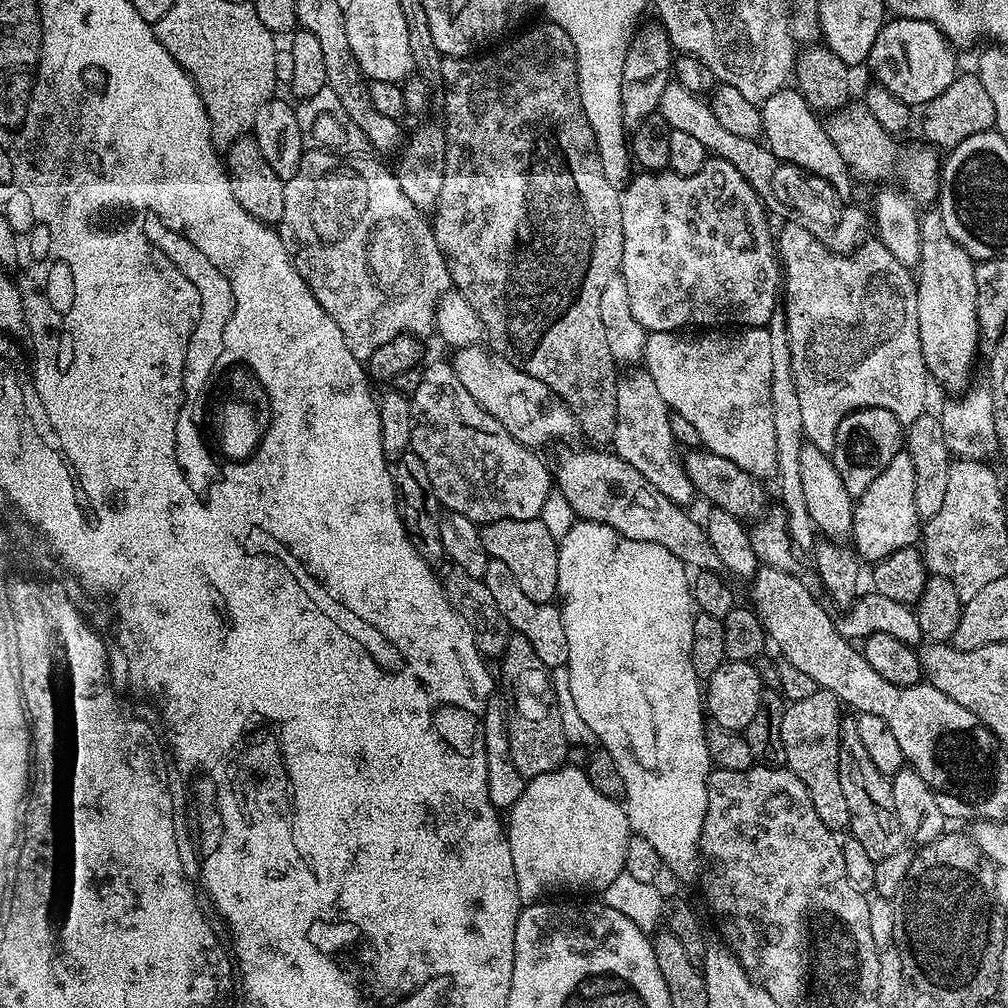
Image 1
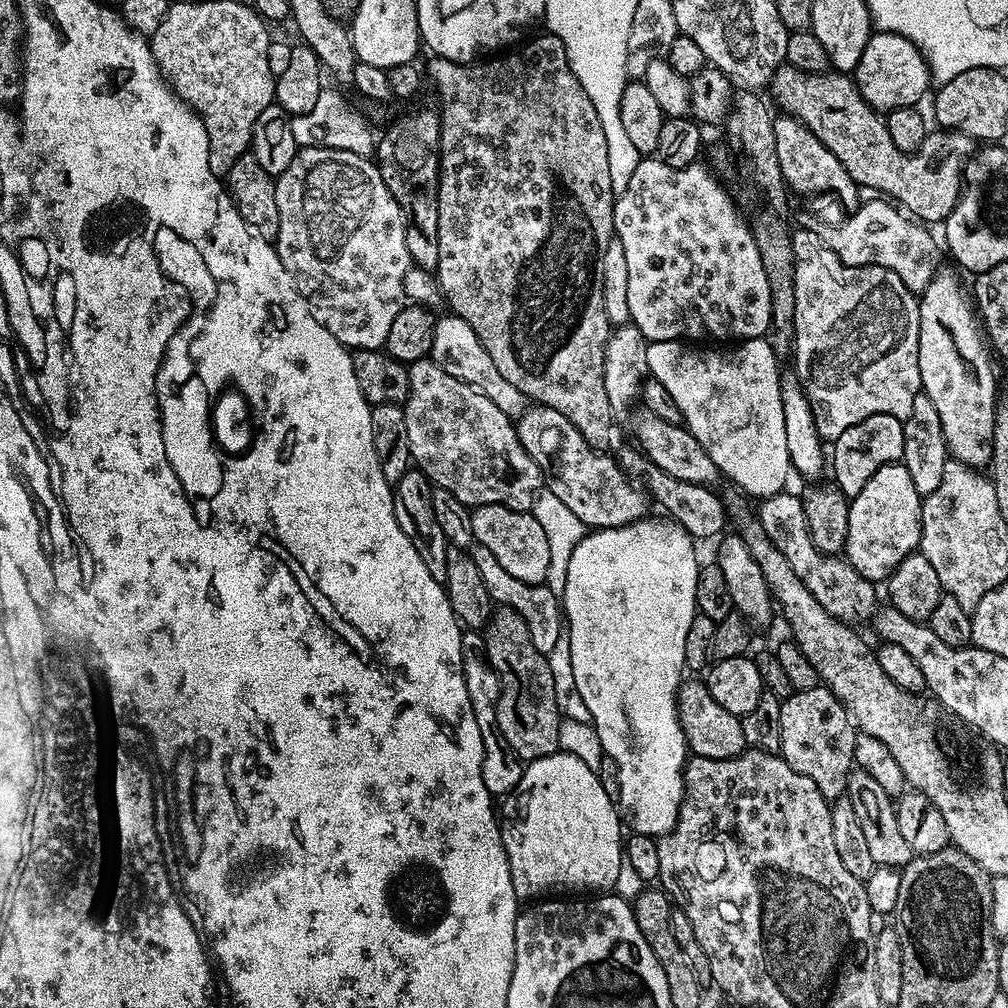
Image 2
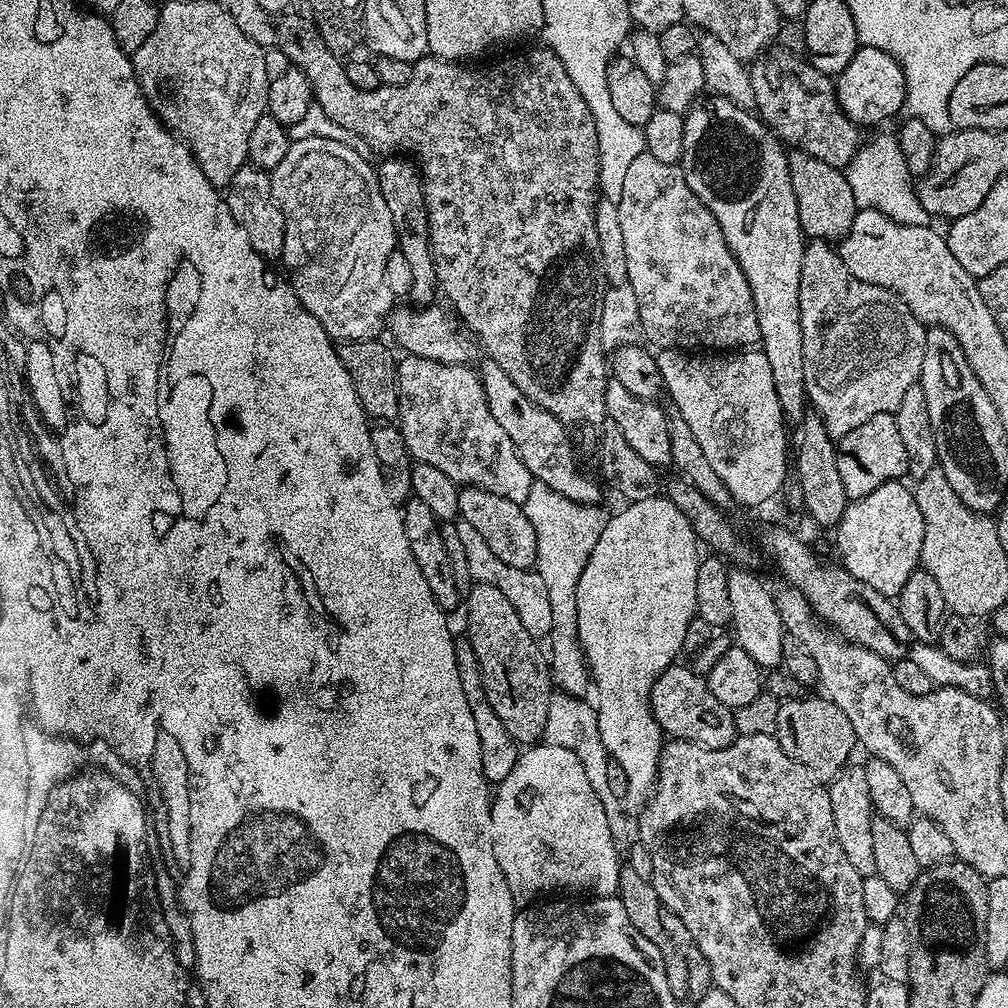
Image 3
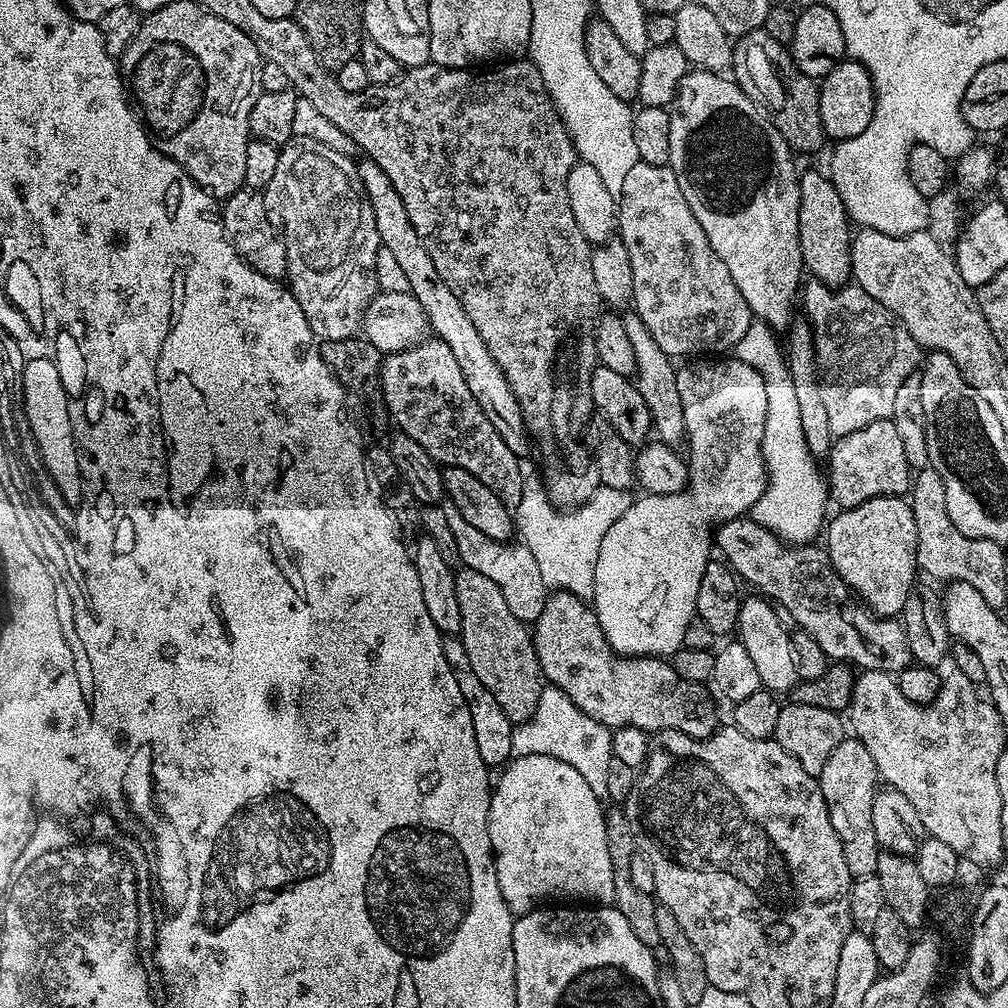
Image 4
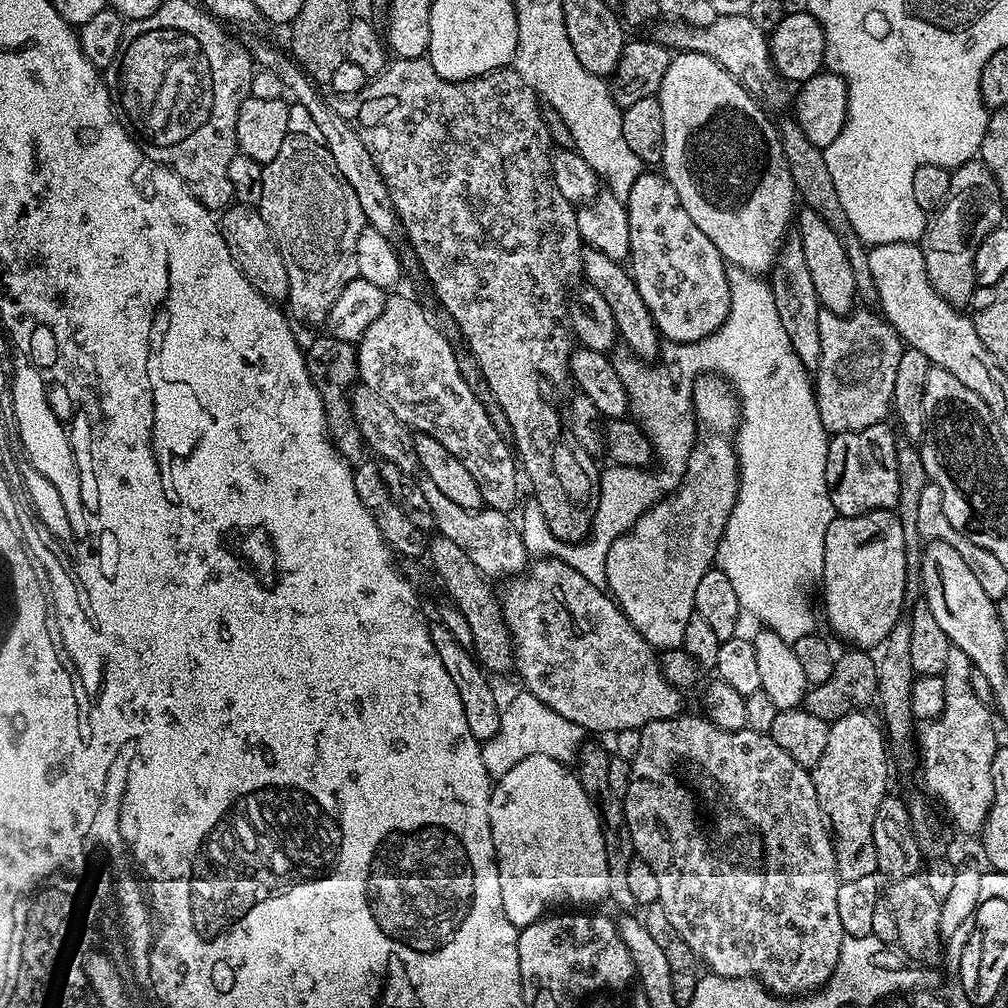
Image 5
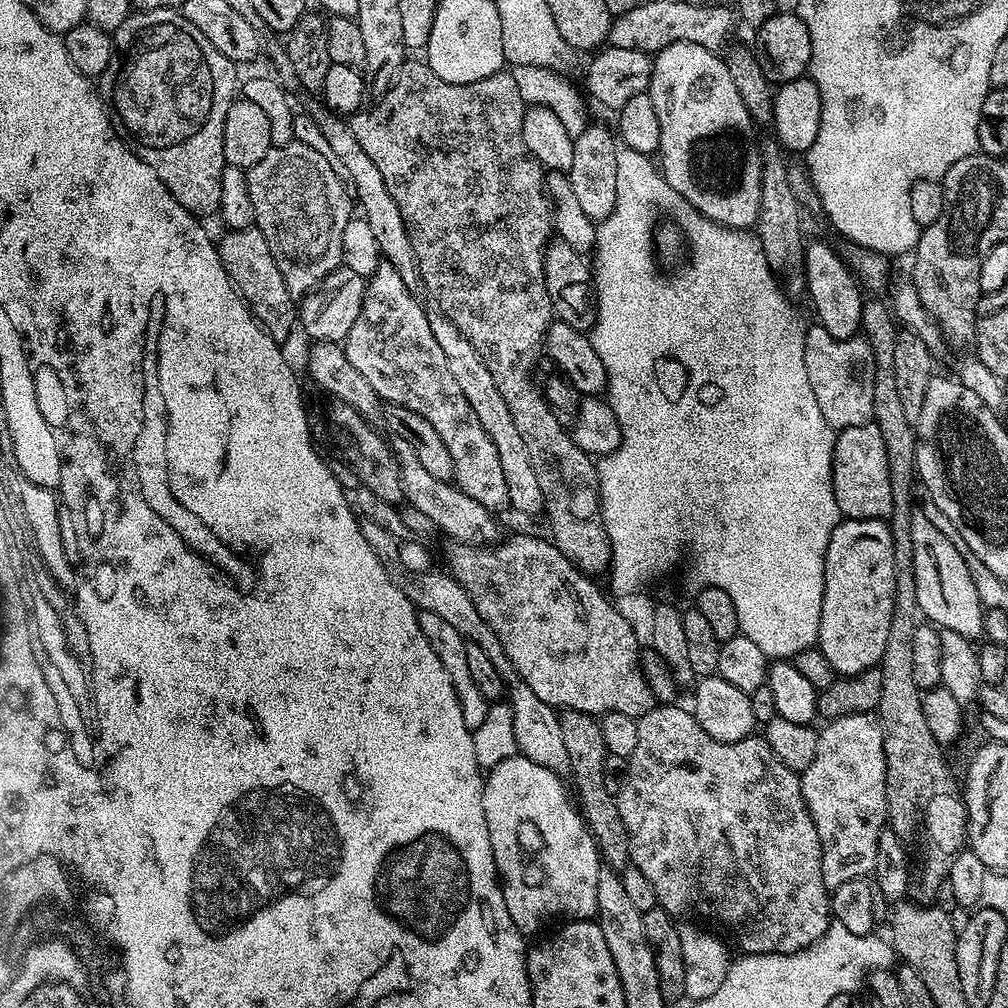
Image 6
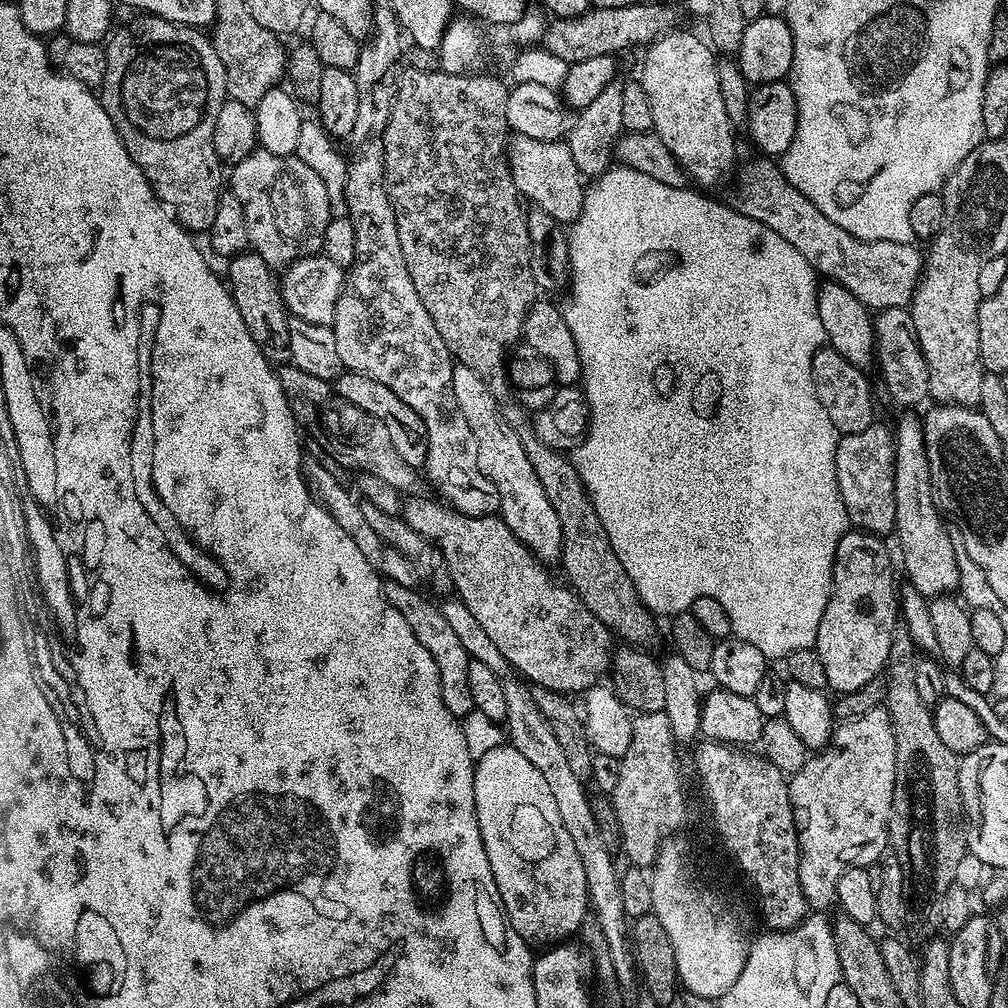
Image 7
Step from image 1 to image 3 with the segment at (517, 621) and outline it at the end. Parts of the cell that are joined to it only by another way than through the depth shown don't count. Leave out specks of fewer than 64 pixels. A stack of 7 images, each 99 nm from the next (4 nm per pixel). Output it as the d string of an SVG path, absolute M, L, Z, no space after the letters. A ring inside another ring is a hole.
M457 519L455 525L458 530L458 538L462 538L462 547L466 549L466 566L470 566L473 581L498 586L498 590L506 594L510 606L518 610L518 618L522 618L522 626L526 626L527 632L537 638L547 637L551 630L553 611L550 610L550 597L546 591L546 585L542 583L539 574L527 568L506 566L506 562L502 562L502 558L496 557L491 552L490 546L486 546L482 534L478 534L478 530L470 526L470 522Z

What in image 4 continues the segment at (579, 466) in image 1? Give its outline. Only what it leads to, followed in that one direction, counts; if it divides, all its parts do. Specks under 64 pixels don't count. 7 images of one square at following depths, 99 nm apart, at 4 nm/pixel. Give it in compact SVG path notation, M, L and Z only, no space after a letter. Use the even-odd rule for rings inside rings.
M364 158L357 163L356 170L363 195L366 197L367 207L371 208L374 214L374 226L378 226L380 243L383 248L390 250L390 254L394 254L394 259L405 272L408 291L414 298L418 298L418 306L422 306L426 314L431 335L437 340L446 342L446 346L450 346L458 362L458 370L462 370L462 378L466 378L466 387L470 389L470 394L474 394L474 402L482 406L482 414L490 418L490 426L498 430L498 438L502 438L502 442L510 446L515 456L524 458L528 448L530 452L530 437L524 426L518 400L514 390L510 390L510 384L506 382L500 367L494 362L494 356L490 354L490 350L486 350L486 342L482 342L482 334L478 334L474 322L470 322L470 314L466 314L454 290L450 290L442 274L434 270L434 261L430 259L430 254L426 254L426 246L422 246L422 238L414 234L414 226L410 226L410 214L406 214L406 206L402 206L402 198L398 198L382 166L378 166L378 162Z

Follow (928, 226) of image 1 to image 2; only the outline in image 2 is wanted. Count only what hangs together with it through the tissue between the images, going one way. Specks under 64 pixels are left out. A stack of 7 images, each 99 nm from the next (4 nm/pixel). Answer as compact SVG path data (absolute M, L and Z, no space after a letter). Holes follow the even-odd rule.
M937 271L936 277L918 296L920 302L918 370L922 374L922 392L930 398L930 402L934 402L934 410L938 410L938 418L942 418L942 434L946 438L951 459L960 460L971 468L984 470L992 460L994 414L998 403L996 376L992 373L993 357L990 355L986 336L978 323L978 313L969 293L960 285L960 280L954 273L944 271Z

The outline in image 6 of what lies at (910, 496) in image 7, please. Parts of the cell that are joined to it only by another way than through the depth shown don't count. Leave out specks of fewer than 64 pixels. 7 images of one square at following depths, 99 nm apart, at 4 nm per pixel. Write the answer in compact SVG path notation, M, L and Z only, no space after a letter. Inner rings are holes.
M916 510L910 527L911 541L914 544L914 581L917 590L917 604L920 615L931 622L937 629L954 630L954 634L962 634L967 640L975 641L984 636L983 602L978 598L978 590L974 590L974 578L970 578L970 570L964 561L964 552L923 511Z

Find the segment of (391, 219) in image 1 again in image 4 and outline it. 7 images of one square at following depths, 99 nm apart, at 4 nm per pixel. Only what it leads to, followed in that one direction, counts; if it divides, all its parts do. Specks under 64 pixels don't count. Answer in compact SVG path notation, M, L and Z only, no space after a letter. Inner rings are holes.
M293 138L280 148L278 167L274 169L274 178L270 178L266 189L266 203L274 213L279 227L282 229L284 245L286 246L286 262L288 263L287 287L291 288L294 298L298 298L298 306L302 306L302 314L306 314L306 322L310 322L310 330L316 335L317 341L320 342L326 340L350 340L361 331L362 313L378 291L374 269L376 267L376 254L382 247L378 238L378 226L374 226L374 214L362 199L360 179L356 170L357 163L354 160L343 160L342 157L336 155L340 155L337 149L326 146L322 142L314 142L310 138Z

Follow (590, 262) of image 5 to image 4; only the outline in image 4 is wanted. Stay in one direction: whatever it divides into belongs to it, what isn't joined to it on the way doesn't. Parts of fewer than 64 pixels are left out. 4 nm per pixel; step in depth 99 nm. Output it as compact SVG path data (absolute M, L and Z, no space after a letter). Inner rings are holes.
M625 315L623 322L626 326L628 341L634 350L635 386L642 394L642 402L646 402L652 415L652 432L655 439L660 440L666 446L679 449L685 443L688 431L686 430L686 414L682 406L682 397L678 394L677 365L674 363L673 357L667 356L658 346L658 342L654 342L650 330L646 330L646 322L642 322L640 316Z

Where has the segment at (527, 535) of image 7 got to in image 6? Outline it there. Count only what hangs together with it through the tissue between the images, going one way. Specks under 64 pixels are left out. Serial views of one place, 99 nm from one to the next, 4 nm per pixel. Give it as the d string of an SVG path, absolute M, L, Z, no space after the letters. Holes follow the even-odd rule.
M429 311L428 321L430 330L434 330L434 338L438 338L438 346L442 346L442 354L446 354L446 367L450 369L450 374L454 374L455 380L458 381L458 387L466 397L466 402L470 402L470 410L474 410L474 414L478 414L478 422L482 422L482 430L486 430L486 434L490 434L490 442L494 442L494 450L498 450L498 462L502 462L502 474L506 478L509 505L513 509L516 507L520 512L539 513L543 509L544 499L542 498L542 489L538 487L538 478L534 474L534 466L530 466L530 454L526 454L526 445L522 443L522 437L518 435L518 430L514 427L514 418L510 418L510 410L506 406L506 402L502 402L502 394L498 394L498 386L494 386L494 377L490 375L490 370L486 370L486 362L482 362L478 350L474 350L474 346L470 346L466 334L462 334L462 330L458 330L458 326L454 326L454 322L450 322L450 318L446 318L444 312Z

